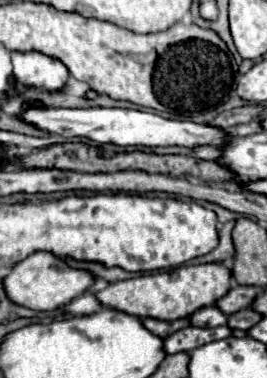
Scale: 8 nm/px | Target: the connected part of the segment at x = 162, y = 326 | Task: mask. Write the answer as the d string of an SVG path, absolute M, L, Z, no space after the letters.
M144 319L142 323L144 323L144 327L146 327L150 333L154 333L154 335L158 335L158 337L162 337L162 339L170 337L172 333L176 333L176 331L180 331L180 329L184 329L184 327L190 327L190 321L188 321L188 319L176 319L176 321Z

